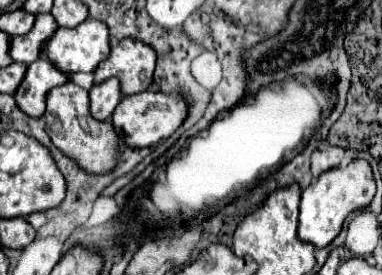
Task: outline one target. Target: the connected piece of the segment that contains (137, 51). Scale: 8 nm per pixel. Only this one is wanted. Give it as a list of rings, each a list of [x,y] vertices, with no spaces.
[[[122,39],[112,49],[110,57],[98,65],[94,75],[96,83],[108,77],[118,77],[122,93],[130,95],[146,91],[150,87],[154,65],[156,65],[156,51],[150,45],[138,39]]]

